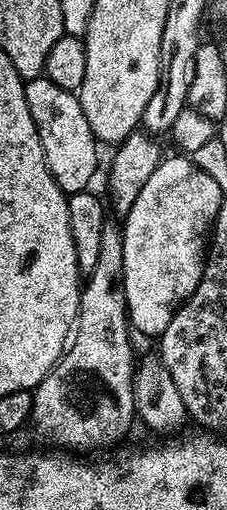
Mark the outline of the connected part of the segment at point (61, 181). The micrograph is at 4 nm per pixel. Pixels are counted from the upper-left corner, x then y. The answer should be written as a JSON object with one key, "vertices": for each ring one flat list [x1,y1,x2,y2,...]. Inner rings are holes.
{"vertices":[[45,75,38,76,33,81,25,81,24,94,30,115,34,119,34,127,38,127,38,139,42,143,50,175,54,175,58,187,65,195,85,192,96,173,98,142,90,131,90,123,86,123,86,115,82,115,79,96,58,87,57,83]]}

